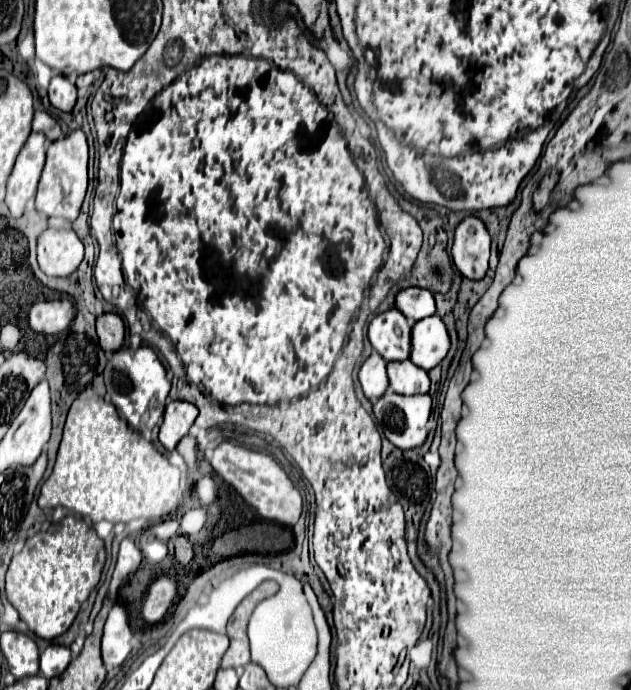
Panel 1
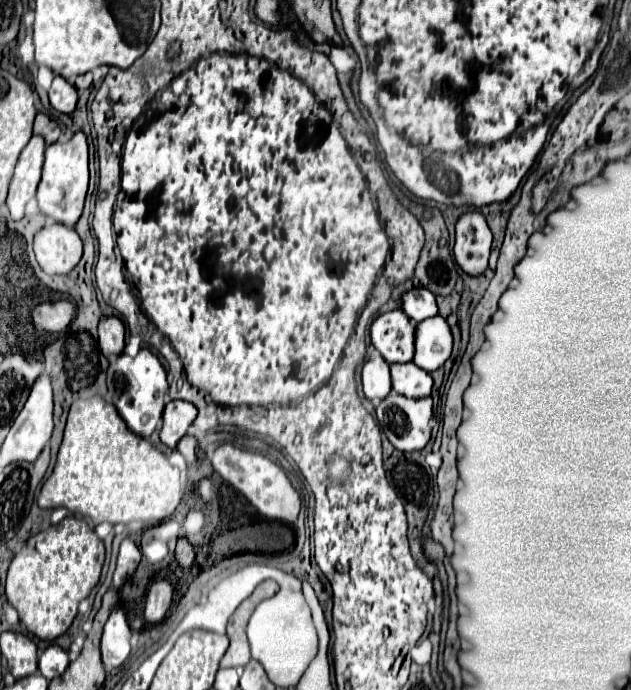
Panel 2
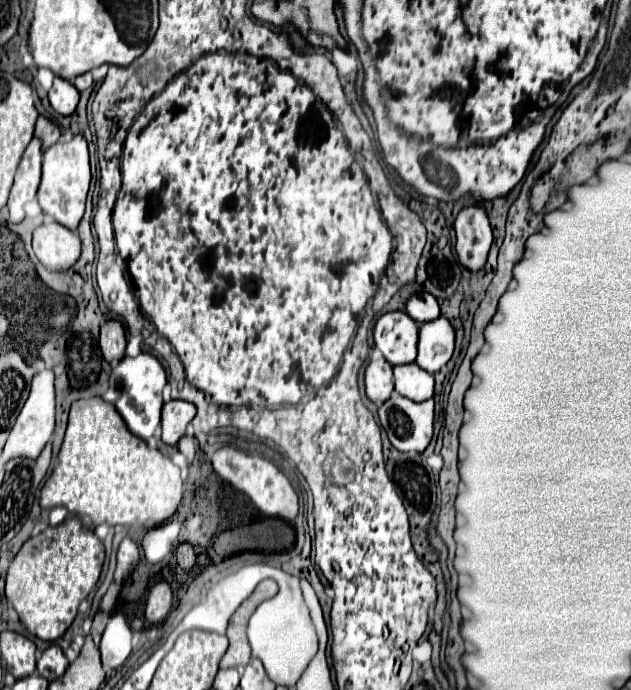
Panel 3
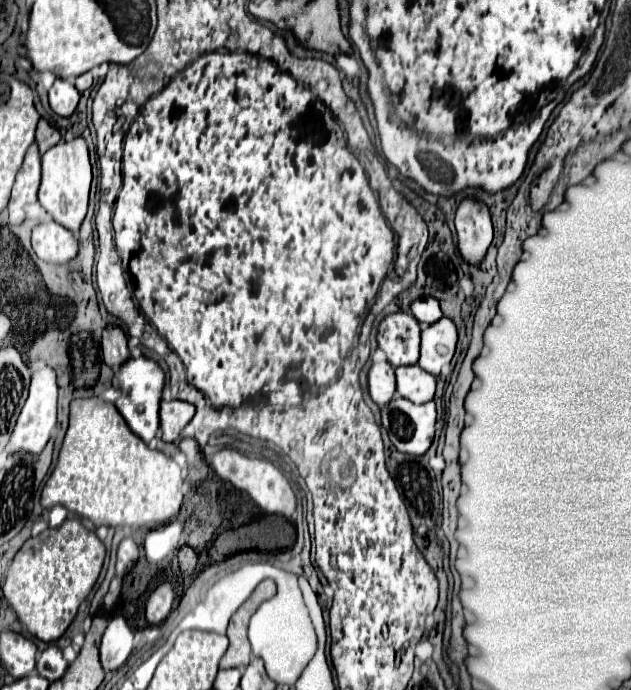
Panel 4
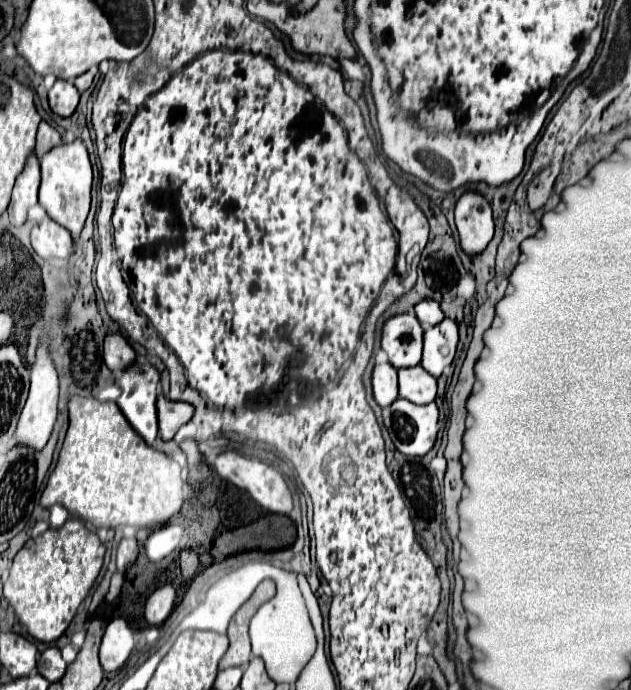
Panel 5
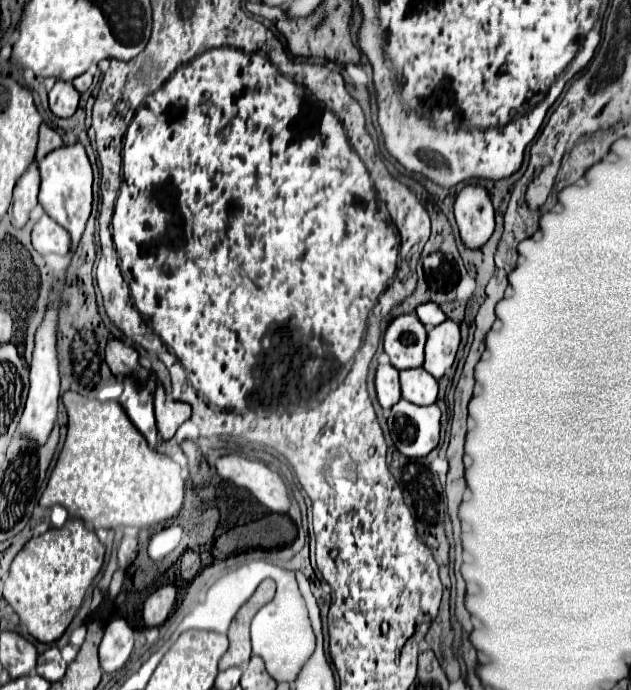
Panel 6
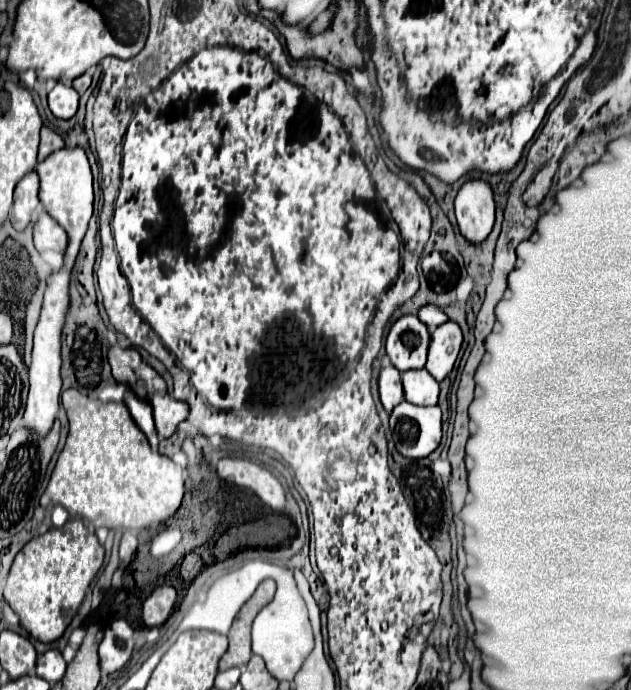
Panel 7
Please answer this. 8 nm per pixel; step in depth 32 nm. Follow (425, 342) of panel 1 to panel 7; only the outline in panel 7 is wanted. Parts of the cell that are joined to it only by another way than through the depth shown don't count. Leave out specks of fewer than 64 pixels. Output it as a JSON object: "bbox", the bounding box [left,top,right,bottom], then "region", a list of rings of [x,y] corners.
{"bbox":[426,322,462,382],"region":[[[444,322],[436,330],[430,332],[430,344],[428,344],[428,360],[426,370],[442,382],[450,370],[454,368],[456,356],[462,346],[462,330],[456,322]]]}

